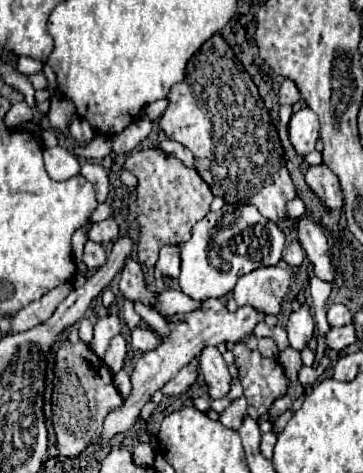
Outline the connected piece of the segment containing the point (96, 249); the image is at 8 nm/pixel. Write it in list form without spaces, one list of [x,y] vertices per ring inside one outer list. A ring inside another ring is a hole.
[[[88,240],[86,246],[84,246],[82,262],[88,266],[88,270],[96,270],[96,268],[104,266],[104,262],[106,262],[106,252],[104,252],[102,244]]]

